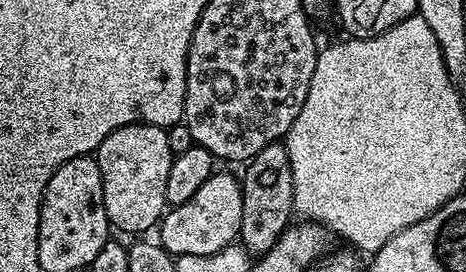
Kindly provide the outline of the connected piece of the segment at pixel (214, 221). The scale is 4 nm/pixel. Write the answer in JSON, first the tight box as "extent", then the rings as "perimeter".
{"extent":[160,172,242,256],"perimeter":[[[215,172],[211,178],[204,180],[204,185],[192,196],[192,200],[184,200],[184,204],[167,209],[162,216],[160,231],[160,245],[171,256],[208,256],[215,254],[231,245],[238,238],[238,229],[242,226],[242,183],[237,177],[230,174]]]}

